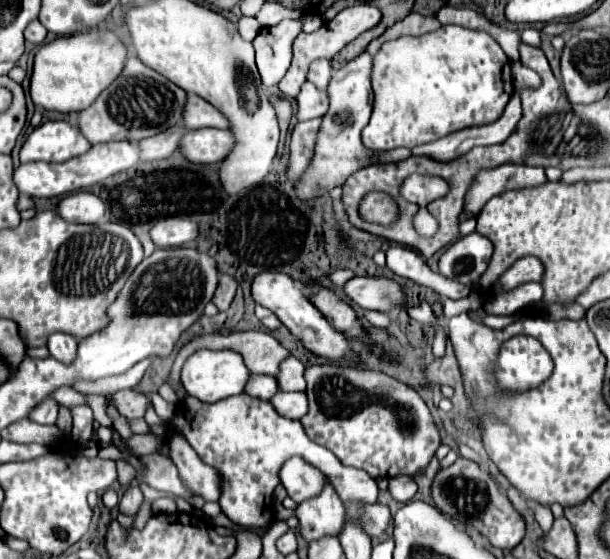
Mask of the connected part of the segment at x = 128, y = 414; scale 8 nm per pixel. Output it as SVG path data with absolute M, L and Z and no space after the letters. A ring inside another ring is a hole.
M119 390L111 396L111 402L123 418L143 418L149 404L149 400L137 390Z

